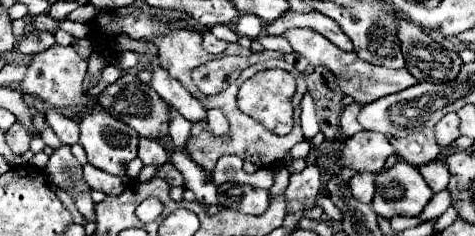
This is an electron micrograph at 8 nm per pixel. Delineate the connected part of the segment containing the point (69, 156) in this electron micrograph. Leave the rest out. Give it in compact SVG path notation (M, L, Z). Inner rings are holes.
M64 145L61 149L55 149L55 153L49 157L45 171L49 173L47 175L49 183L71 193L79 213L85 219L95 219L95 205L91 201L91 187L83 179L81 165L73 156L70 146Z

